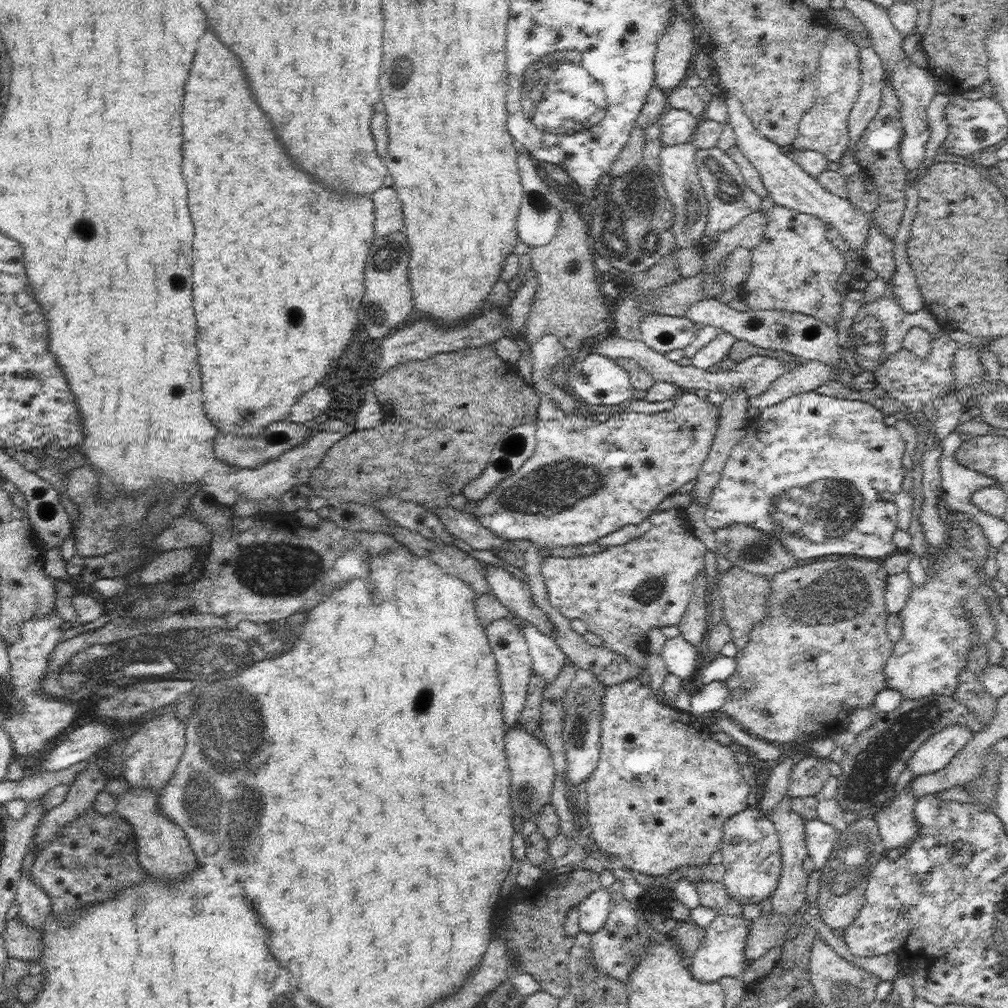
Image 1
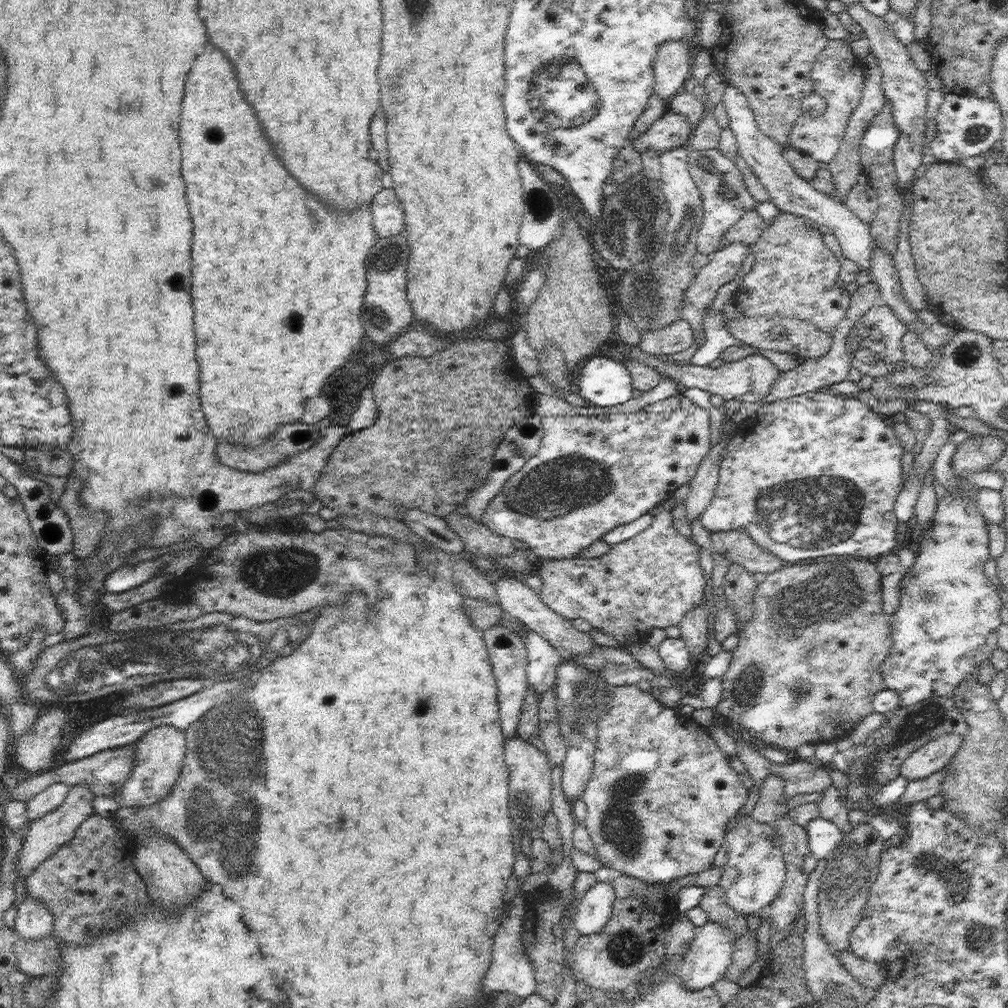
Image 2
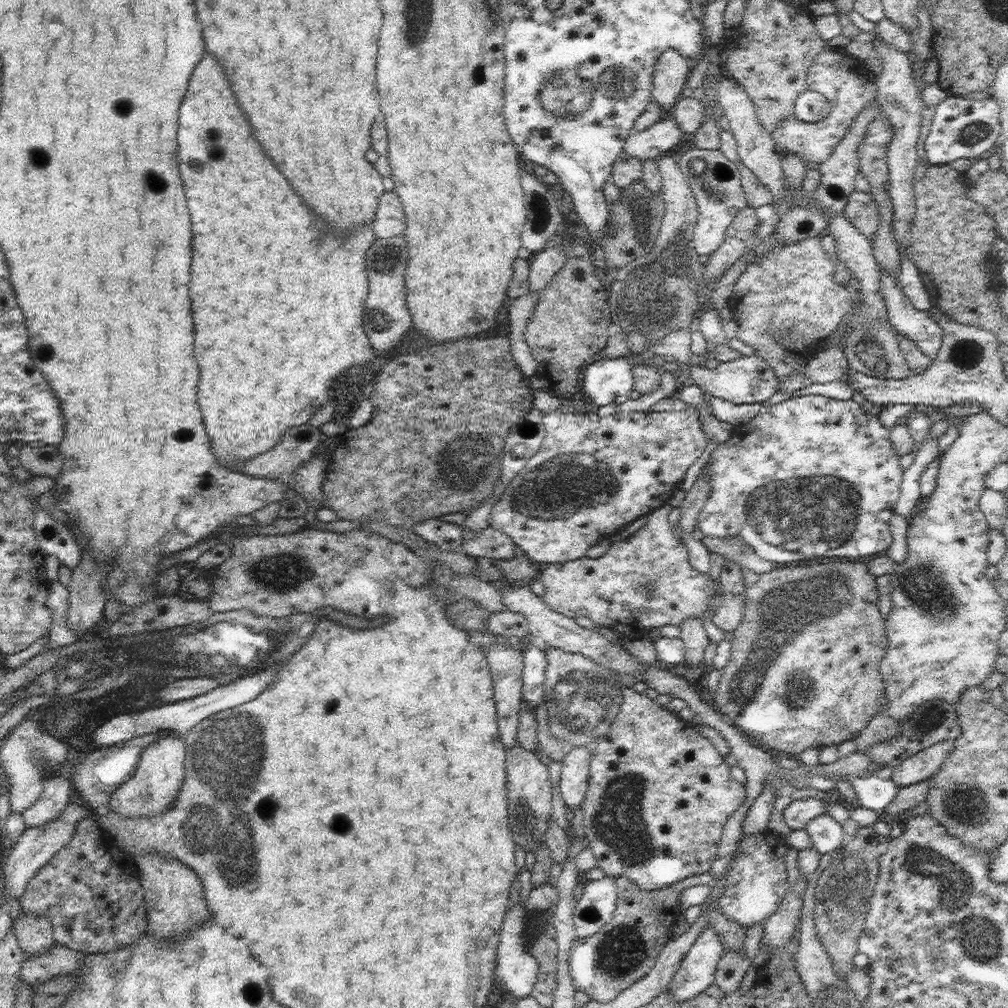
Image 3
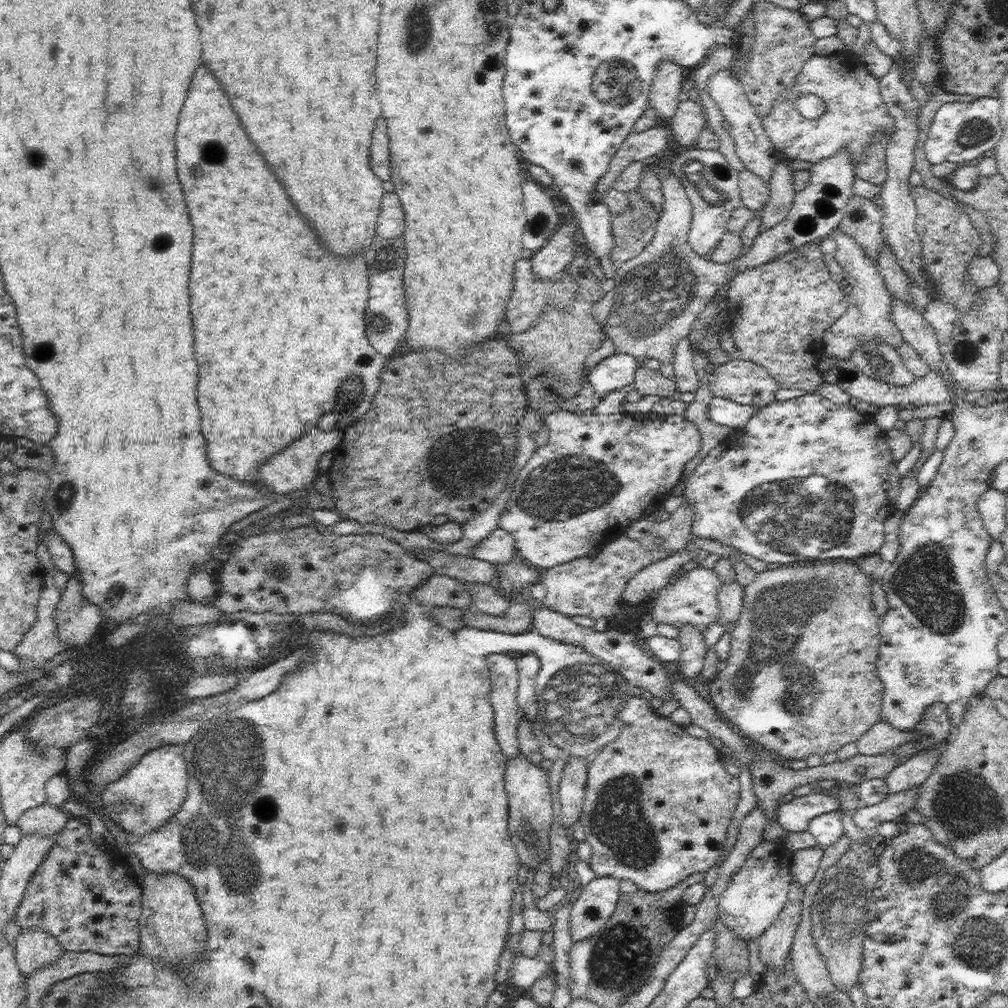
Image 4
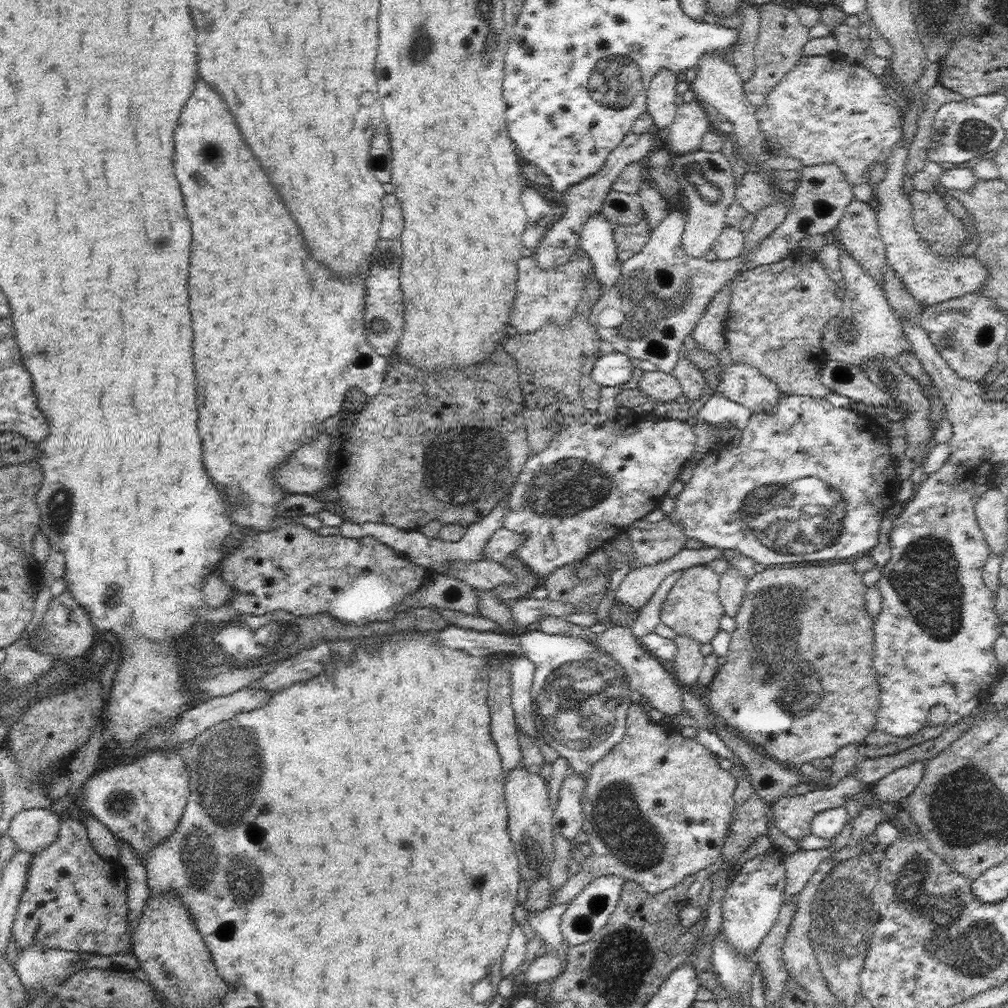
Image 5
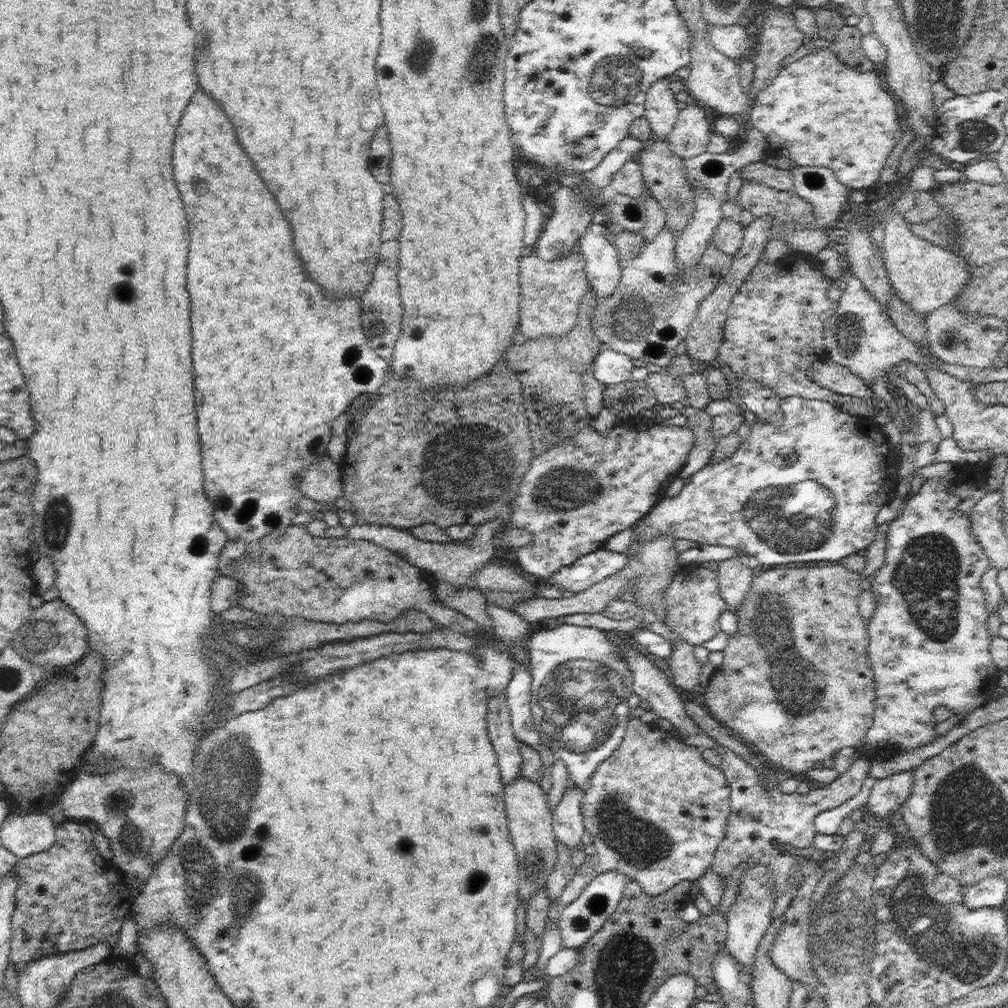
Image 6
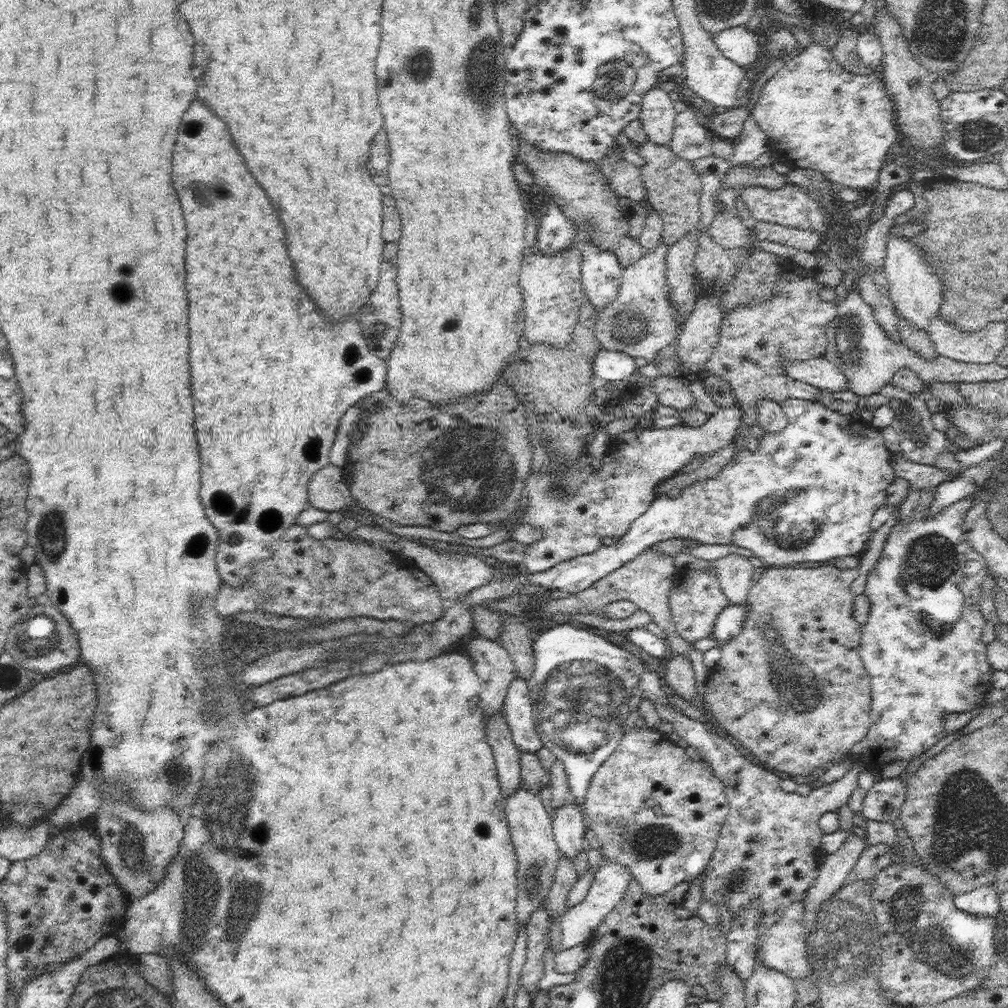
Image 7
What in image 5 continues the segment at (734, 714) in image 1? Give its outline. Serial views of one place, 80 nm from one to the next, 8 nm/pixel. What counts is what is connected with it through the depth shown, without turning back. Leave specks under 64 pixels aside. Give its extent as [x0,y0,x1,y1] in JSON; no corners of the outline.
[707,560,880,768]

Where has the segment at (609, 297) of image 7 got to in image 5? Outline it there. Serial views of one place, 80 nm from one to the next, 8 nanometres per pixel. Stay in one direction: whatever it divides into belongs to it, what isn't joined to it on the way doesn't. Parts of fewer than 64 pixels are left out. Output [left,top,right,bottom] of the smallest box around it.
[579,213,621,291]

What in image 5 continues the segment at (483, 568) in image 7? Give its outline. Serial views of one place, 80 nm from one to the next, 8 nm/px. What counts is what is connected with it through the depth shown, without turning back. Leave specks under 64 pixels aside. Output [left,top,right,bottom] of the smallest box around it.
[338,498,508,576]

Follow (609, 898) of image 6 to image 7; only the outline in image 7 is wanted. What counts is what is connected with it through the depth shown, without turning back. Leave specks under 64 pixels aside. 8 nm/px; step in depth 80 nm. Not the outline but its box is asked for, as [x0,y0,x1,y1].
[560,861,633,949]

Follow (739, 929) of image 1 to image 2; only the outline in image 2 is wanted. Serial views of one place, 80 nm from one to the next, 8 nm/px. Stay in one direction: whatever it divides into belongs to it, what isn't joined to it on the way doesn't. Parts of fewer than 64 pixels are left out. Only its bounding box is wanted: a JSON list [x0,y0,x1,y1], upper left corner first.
[678,920,733,990]

